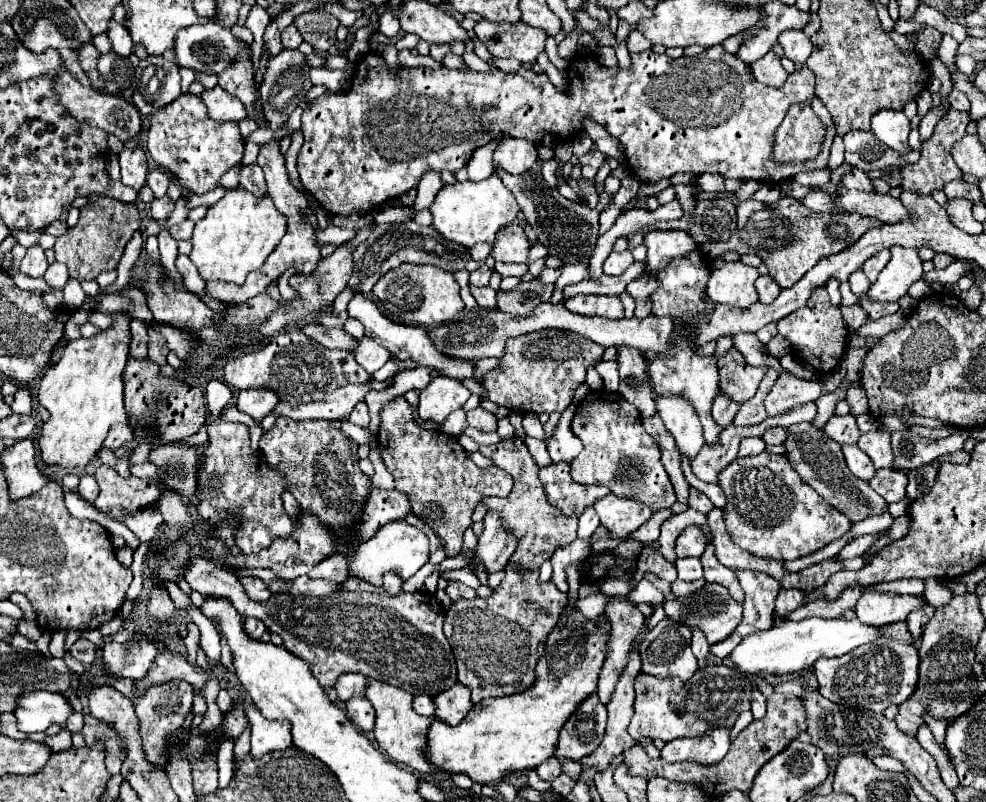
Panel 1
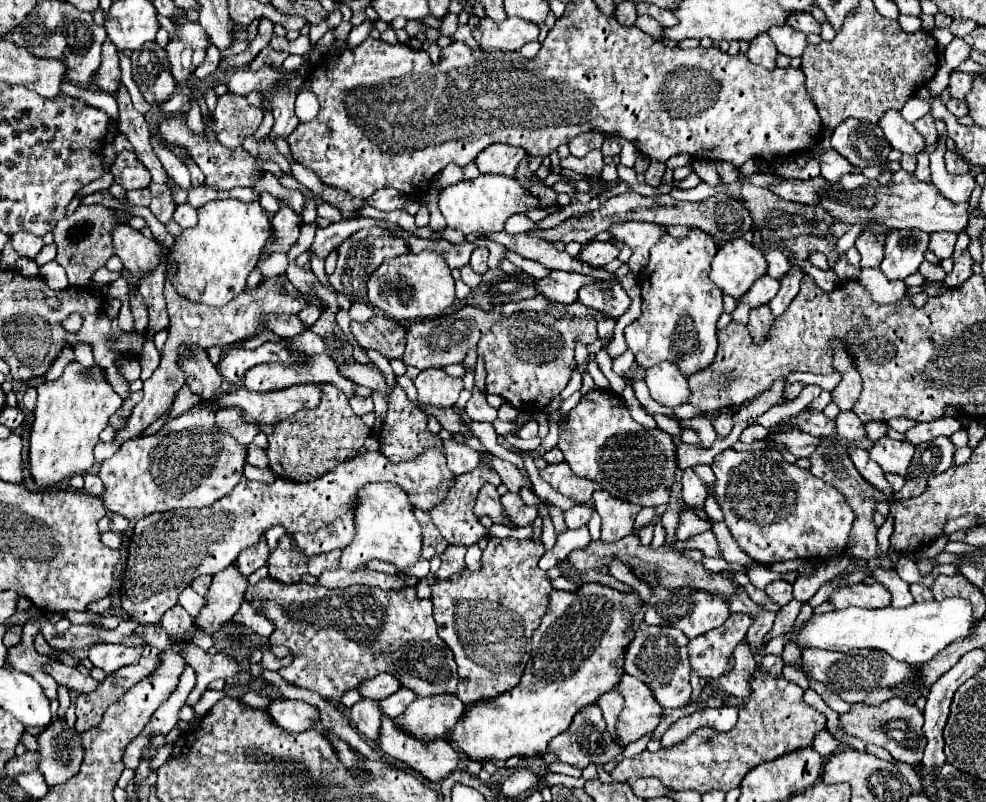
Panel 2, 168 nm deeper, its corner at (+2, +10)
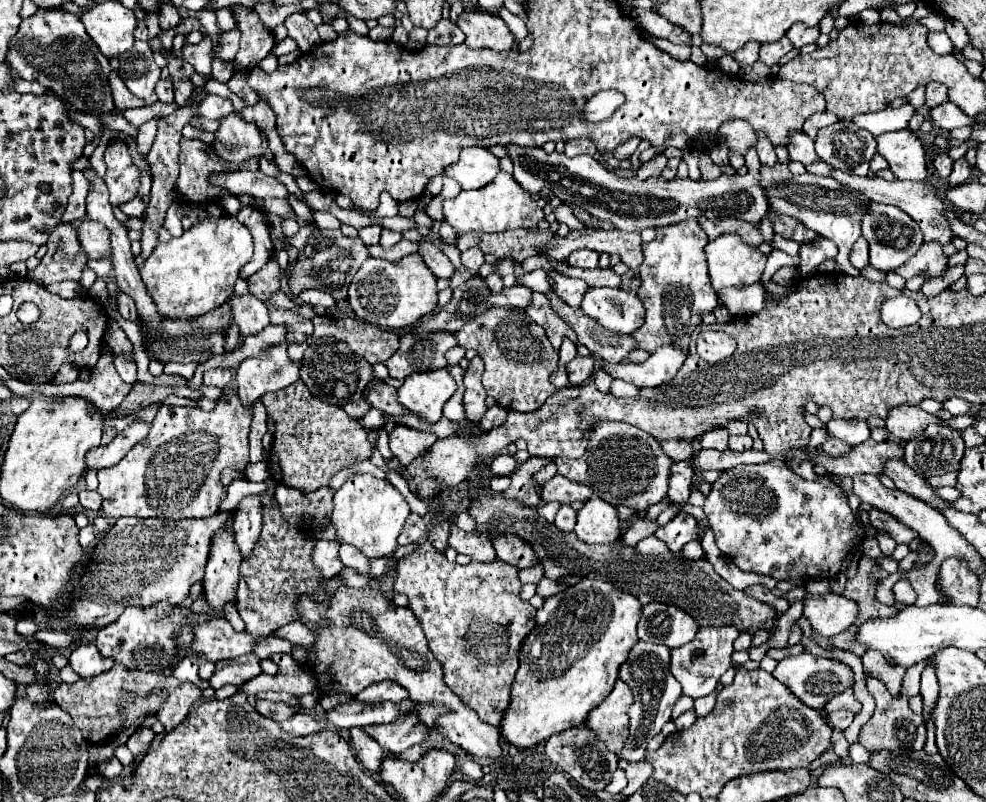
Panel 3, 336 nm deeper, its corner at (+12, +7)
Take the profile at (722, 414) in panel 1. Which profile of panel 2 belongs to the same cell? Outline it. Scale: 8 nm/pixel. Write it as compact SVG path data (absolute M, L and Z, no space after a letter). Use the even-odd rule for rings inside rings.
M723 412L717 420L713 420L713 428L717 430L717 438L727 438L731 434L731 428L733 428L733 414Z

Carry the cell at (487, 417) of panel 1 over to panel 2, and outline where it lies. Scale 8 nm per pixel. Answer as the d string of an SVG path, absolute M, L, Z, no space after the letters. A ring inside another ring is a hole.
M477 386L473 388L473 396L469 398L465 410L467 410L467 414L469 414L473 420L477 420L477 422L493 422L493 420L497 418L497 410L487 404L485 392L479 390Z

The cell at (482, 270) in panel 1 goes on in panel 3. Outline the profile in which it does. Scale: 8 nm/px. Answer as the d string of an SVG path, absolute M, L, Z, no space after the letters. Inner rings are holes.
M467 249L461 253L461 263L469 273L477 273L479 267L483 265L483 253L479 249Z

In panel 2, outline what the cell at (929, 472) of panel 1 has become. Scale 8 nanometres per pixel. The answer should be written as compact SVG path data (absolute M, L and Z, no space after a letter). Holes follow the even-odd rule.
M939 436L929 442L923 442L915 448L913 466L909 478L931 478L945 472L953 464L955 446L949 436Z

